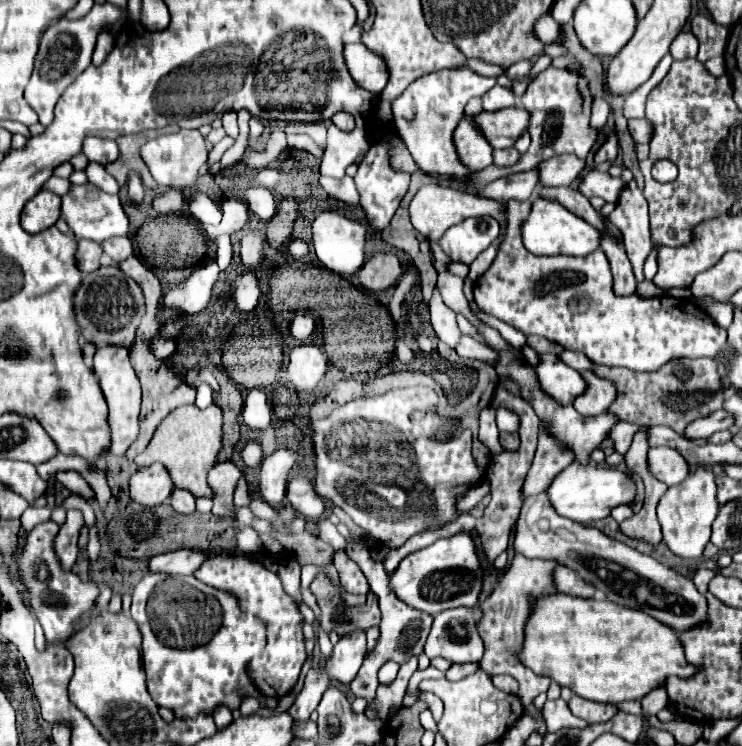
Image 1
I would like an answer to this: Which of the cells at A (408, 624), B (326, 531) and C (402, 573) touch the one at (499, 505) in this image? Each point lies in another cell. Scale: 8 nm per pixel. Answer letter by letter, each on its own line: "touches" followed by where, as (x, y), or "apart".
A: touches (385, 568)
B: apart
C: touches (429, 545)

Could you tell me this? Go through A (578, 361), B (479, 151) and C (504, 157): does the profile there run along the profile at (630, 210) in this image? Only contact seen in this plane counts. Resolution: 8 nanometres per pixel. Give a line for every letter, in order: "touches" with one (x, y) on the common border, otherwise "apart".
A: apart
B: apart
C: apart

